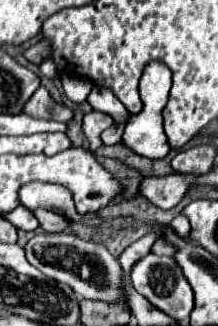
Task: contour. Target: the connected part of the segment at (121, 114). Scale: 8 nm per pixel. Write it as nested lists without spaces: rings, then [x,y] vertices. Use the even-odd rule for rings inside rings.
[[[94,86],[92,92],[88,94],[88,104],[98,110],[98,112],[104,112],[108,116],[114,118],[114,122],[118,124],[124,124],[128,120],[128,112],[124,108],[124,104],[112,94],[110,88],[100,88],[100,86]]]

